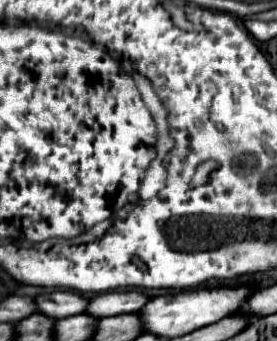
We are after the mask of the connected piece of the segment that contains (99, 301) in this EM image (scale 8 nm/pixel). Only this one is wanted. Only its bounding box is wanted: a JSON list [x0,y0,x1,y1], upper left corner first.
[84,292,148,318]

